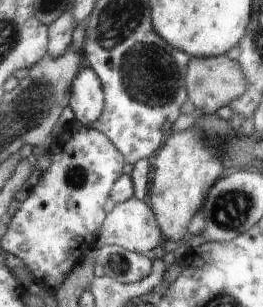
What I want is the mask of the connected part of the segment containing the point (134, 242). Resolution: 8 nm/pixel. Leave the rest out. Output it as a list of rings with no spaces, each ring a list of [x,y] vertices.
[[[137,197],[116,204],[100,230],[100,243],[119,245],[137,254],[151,252],[161,242],[155,212]]]

